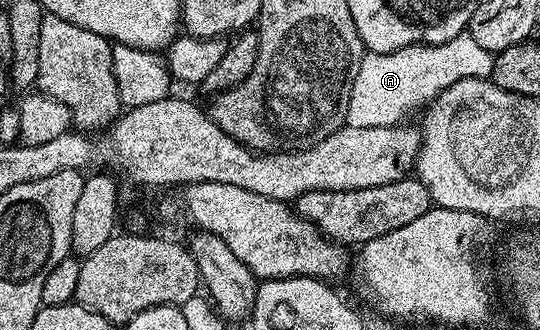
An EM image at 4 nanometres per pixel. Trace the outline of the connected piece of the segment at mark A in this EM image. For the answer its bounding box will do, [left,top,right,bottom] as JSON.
[346,33,495,129]

